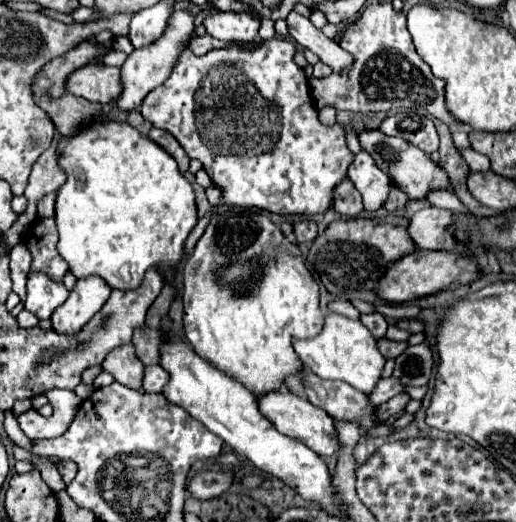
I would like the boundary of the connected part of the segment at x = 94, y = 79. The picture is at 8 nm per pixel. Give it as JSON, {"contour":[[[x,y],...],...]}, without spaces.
{"contour":[[[88,63],[66,79],[66,91],[92,103],[108,103],[120,93],[120,69],[104,63]]]}

